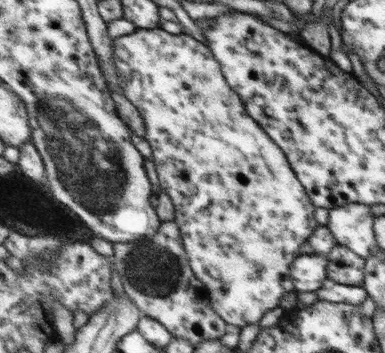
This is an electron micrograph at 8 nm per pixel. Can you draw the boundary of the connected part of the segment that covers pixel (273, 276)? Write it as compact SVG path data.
M160 27L159 29L138 29L132 34L119 37L113 43L113 48L115 48L115 66L119 68L121 84L126 88L125 96L138 108L141 116L143 116L146 126L145 139L153 150L153 161L157 166L161 185L175 204L177 210L175 220L180 224L184 233L184 241L196 275L210 291L216 311L229 324L238 326L243 330L249 325L259 323L260 320L265 318L265 314L269 310L275 310L275 308L282 306L285 295L297 292L296 278L292 275L292 266L302 255L301 248L303 248L303 244L310 242L317 228L316 205L313 204L308 188L296 174L296 169L293 168L288 154L251 116L249 109L246 108L245 101L229 84L220 60L215 56L208 44L203 44L197 38L183 33L175 36L175 34L171 34L171 32L167 32L167 30Z

